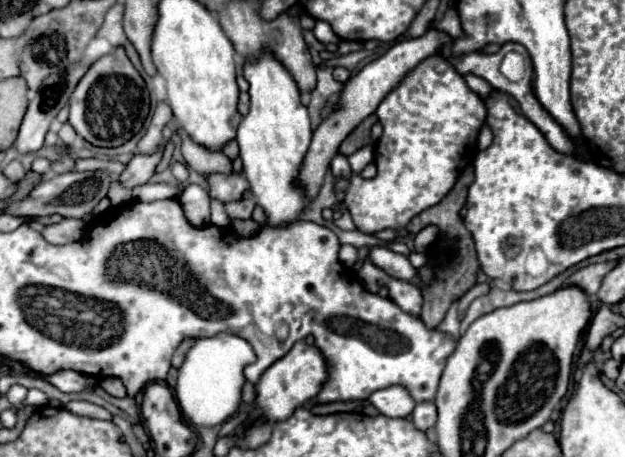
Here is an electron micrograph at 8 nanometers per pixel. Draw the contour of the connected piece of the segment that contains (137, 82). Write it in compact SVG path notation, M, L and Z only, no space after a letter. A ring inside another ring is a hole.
M122 47L114 53L100 57L86 75L78 81L70 99L70 119L68 123L76 129L80 137L98 147L118 147L134 137L150 109L150 95L144 79L134 69Z

